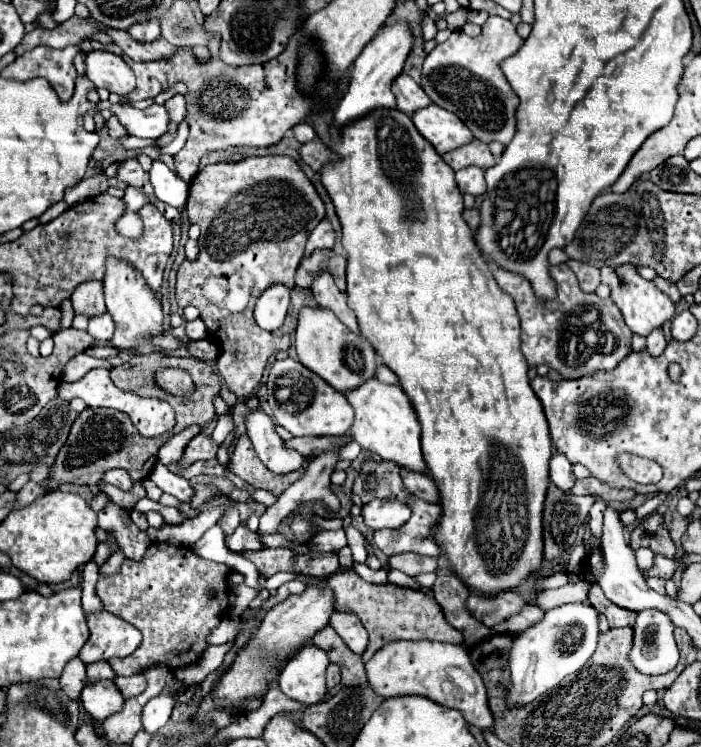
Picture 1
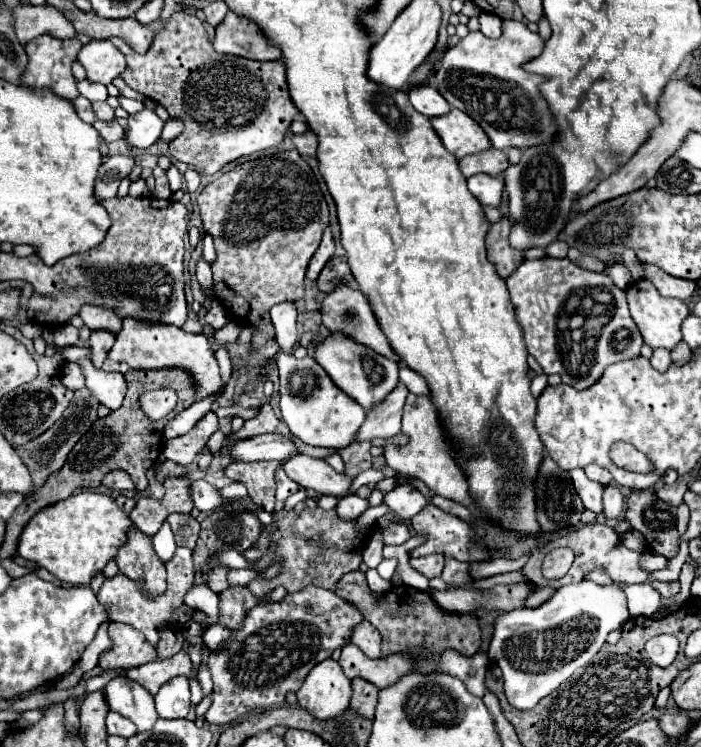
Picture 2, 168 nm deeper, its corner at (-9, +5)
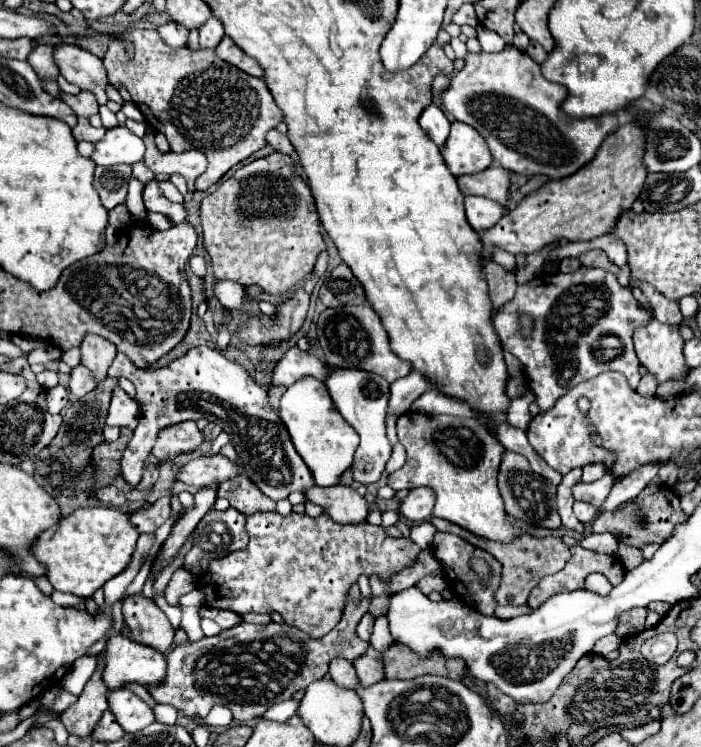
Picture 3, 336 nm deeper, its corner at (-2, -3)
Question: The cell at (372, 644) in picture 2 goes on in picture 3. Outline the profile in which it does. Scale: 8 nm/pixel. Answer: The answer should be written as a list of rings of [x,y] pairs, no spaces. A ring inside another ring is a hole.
[[[368,646],[368,650],[354,660],[354,668],[358,672],[362,686],[372,686],[384,678],[382,654],[378,650],[374,650],[372,646]]]

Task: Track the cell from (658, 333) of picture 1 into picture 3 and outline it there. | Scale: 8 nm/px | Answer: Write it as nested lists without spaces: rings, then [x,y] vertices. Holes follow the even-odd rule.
[[[650,372],[644,374],[640,380],[640,386],[638,386],[638,392],[642,392],[644,396],[652,396],[656,392],[656,388],[658,388],[658,380]]]

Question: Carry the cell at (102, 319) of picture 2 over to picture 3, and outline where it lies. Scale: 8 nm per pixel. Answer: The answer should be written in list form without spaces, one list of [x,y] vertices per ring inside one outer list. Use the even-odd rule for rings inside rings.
[[[86,334],[80,344],[80,352],[82,364],[86,364],[94,372],[96,382],[104,380],[108,366],[116,356],[116,346],[98,334]]]

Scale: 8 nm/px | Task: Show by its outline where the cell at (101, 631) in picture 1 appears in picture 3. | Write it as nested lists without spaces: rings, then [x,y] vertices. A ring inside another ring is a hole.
[[[122,634],[112,636],[106,642],[106,648],[102,650],[102,658],[104,658],[102,680],[110,690],[120,688],[124,682],[138,682],[142,686],[154,686],[154,684],[160,684],[162,674],[166,674],[166,658],[162,652],[156,652],[154,648],[150,648],[146,644],[138,644],[134,640],[128,640]]]

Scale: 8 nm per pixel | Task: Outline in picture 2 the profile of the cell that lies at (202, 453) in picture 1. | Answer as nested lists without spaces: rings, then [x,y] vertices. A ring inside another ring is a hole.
[[[207,412],[187,434],[167,440],[163,454],[165,458],[177,462],[177,464],[189,464],[207,444],[209,436],[217,432],[217,416],[213,412]]]

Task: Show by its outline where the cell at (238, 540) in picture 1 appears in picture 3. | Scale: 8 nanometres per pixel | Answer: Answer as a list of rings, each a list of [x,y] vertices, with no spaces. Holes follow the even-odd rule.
[[[236,508],[224,512],[208,512],[192,534],[192,550],[184,558],[184,568],[192,570],[200,560],[224,558],[230,552],[242,550],[248,544],[246,516]]]

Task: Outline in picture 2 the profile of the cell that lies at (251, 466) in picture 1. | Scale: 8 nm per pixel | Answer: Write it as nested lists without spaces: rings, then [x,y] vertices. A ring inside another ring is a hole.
[[[235,462],[225,468],[225,476],[247,486],[249,498],[267,512],[275,508],[275,470],[279,462]]]

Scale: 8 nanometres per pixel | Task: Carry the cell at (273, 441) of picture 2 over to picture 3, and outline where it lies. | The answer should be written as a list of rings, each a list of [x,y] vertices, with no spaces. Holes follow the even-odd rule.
[[[222,454],[200,456],[180,468],[178,480],[184,484],[190,484],[190,486],[204,488],[204,486],[212,486],[212,484],[220,484],[224,480],[236,478],[240,472],[242,472],[242,466],[238,462],[224,458]]]

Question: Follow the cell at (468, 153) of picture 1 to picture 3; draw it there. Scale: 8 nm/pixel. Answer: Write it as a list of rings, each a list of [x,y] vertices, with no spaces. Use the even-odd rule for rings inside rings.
[[[488,166],[482,172],[476,174],[464,174],[458,176],[458,186],[464,194],[478,194],[478,196],[488,196],[502,206],[506,206],[508,200],[508,188],[510,188],[510,178],[508,172],[500,166]]]

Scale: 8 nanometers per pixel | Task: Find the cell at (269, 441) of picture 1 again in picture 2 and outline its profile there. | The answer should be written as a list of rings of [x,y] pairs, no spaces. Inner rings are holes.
[[[297,454],[285,462],[285,472],[301,488],[311,488],[323,496],[345,498],[351,490],[351,478],[335,472],[325,460]]]

